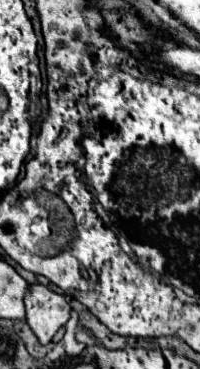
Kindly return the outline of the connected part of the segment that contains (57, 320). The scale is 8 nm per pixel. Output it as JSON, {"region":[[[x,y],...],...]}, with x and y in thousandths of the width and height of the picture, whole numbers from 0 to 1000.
{"region":[[[145,770],[145,797],[125,802],[125,867],[205,932],[255,927],[275,900],[295,889],[315,889],[325,873],[345,867],[345,846],[355,846],[355,829],[335,824],[335,813],[305,797],[265,791],[235,775],[205,775],[205,770]]]}

